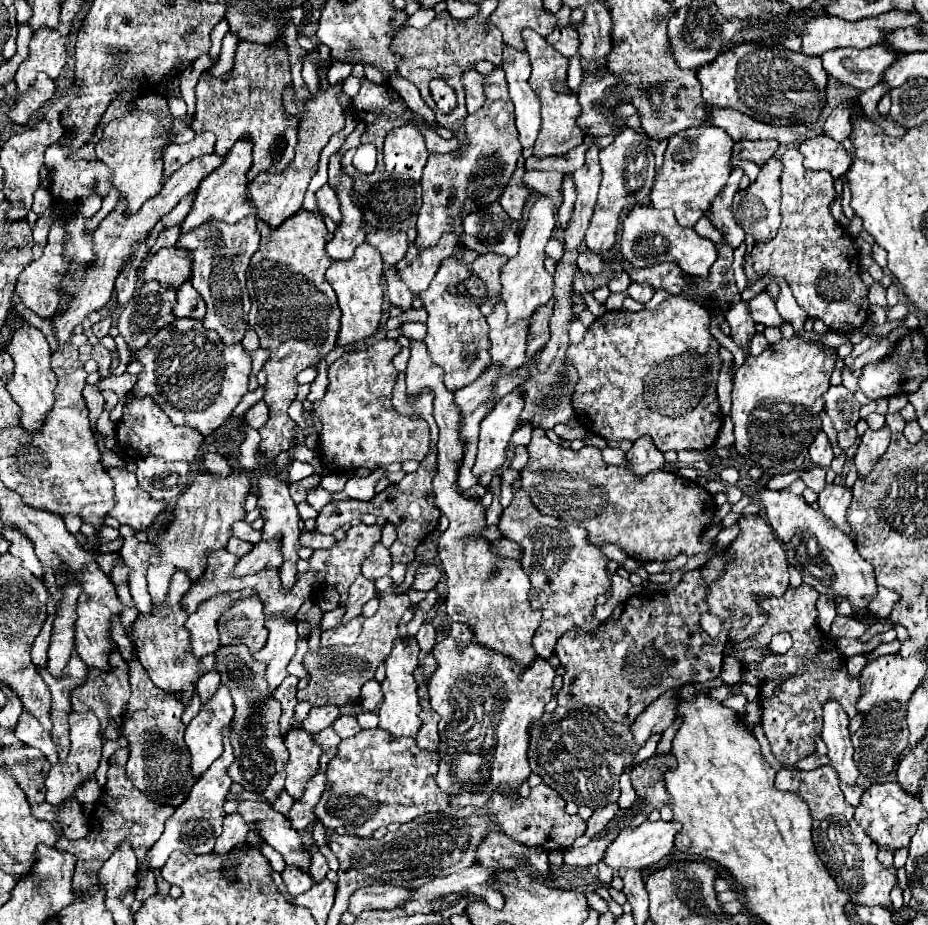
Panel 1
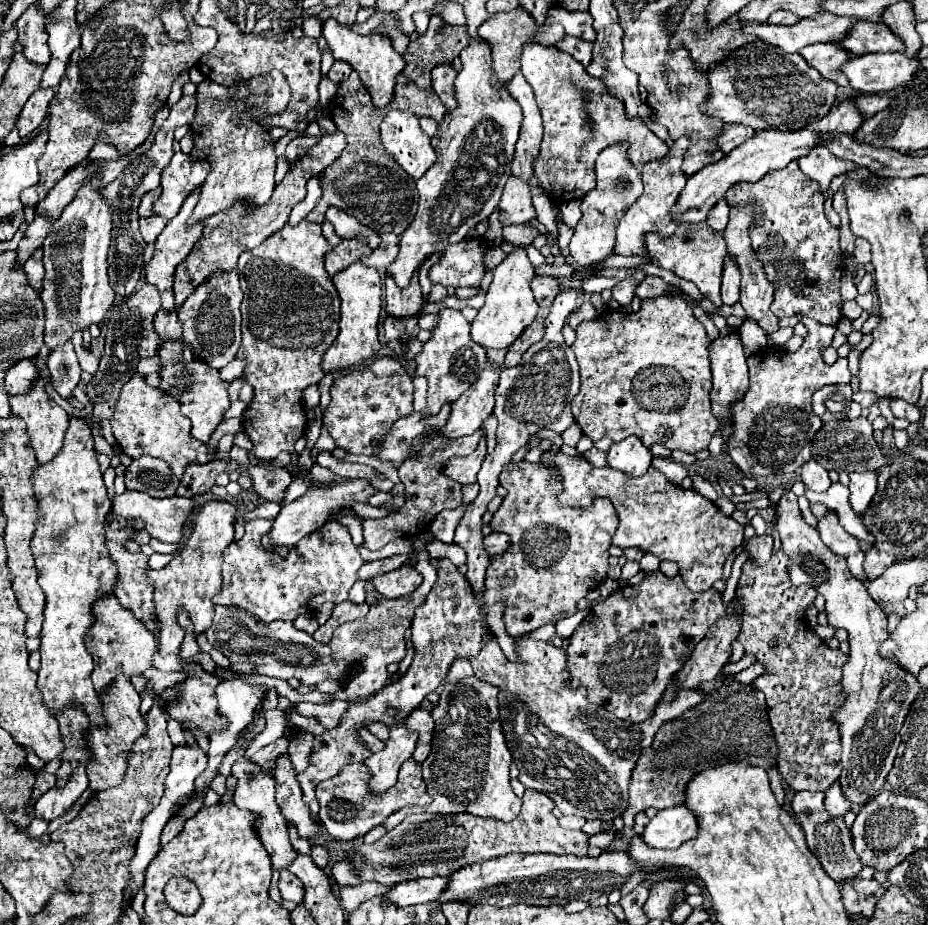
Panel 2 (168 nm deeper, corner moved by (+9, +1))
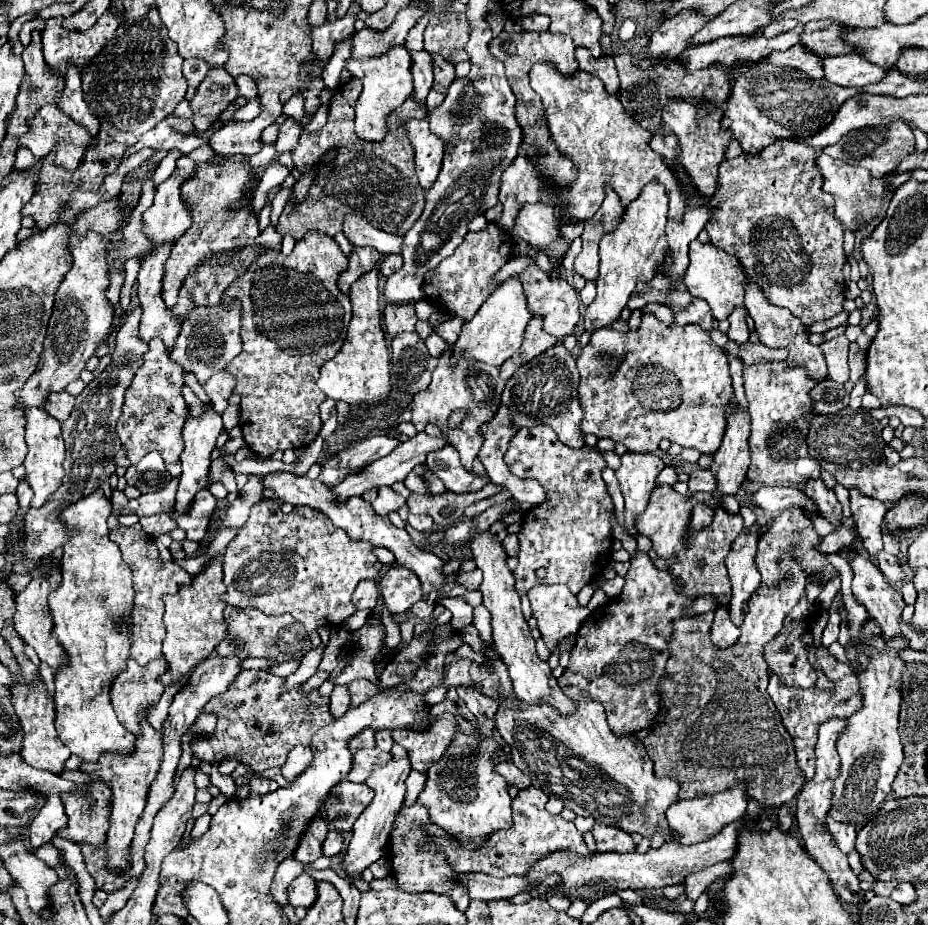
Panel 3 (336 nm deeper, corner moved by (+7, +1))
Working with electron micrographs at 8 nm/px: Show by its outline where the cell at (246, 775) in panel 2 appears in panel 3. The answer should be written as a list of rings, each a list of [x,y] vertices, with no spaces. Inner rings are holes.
[[[295,856],[291,858],[285,858],[283,862],[279,862],[277,866],[277,872],[275,872],[275,878],[273,878],[273,884],[271,884],[271,894],[273,898],[281,904],[281,906],[287,906],[287,886],[303,872],[303,864],[295,860]]]

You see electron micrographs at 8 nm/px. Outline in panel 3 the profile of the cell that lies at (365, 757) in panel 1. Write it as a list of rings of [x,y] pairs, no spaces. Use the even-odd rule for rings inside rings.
[[[339,782],[333,786],[333,794],[325,800],[325,820],[327,824],[337,832],[351,832],[353,822],[359,818],[359,814],[367,808],[371,800],[369,786],[365,782],[353,784],[353,782]]]

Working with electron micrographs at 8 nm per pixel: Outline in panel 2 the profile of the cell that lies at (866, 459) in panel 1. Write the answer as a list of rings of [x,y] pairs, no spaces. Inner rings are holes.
[[[849,472],[849,504],[857,516],[863,516],[877,492],[877,476]]]

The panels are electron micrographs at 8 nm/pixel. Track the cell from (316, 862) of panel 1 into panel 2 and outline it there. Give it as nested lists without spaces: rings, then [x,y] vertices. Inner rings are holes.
[[[313,846],[311,858],[313,858],[313,862],[315,862],[319,868],[327,868],[327,864],[329,864],[329,854],[327,854],[327,850],[325,850],[323,846]]]

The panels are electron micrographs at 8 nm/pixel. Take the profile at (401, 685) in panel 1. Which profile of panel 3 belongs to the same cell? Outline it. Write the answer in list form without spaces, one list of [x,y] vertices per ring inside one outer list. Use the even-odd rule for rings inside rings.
[[[409,756],[401,758],[401,760],[393,760],[385,766],[377,766],[377,770],[373,770],[373,774],[367,778],[367,784],[375,790],[375,796],[371,800],[371,804],[361,812],[359,820],[353,826],[353,834],[351,834],[351,842],[347,846],[347,856],[343,858],[343,868],[347,872],[349,880],[357,880],[361,878],[361,872],[373,864],[375,860],[379,860],[385,854],[385,846],[387,846],[387,836],[391,832],[393,820],[397,810],[403,806],[403,796],[405,796],[405,778],[411,772],[411,762]]]

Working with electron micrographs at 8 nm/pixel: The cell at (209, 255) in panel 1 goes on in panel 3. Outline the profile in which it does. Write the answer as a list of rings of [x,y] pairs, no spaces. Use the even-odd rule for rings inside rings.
[[[223,298],[219,306],[195,306],[181,324],[181,334],[177,336],[171,360],[179,362],[183,370],[193,372],[201,384],[215,372],[223,370],[237,354],[241,352],[241,304],[231,302],[231,308],[225,310]]]

